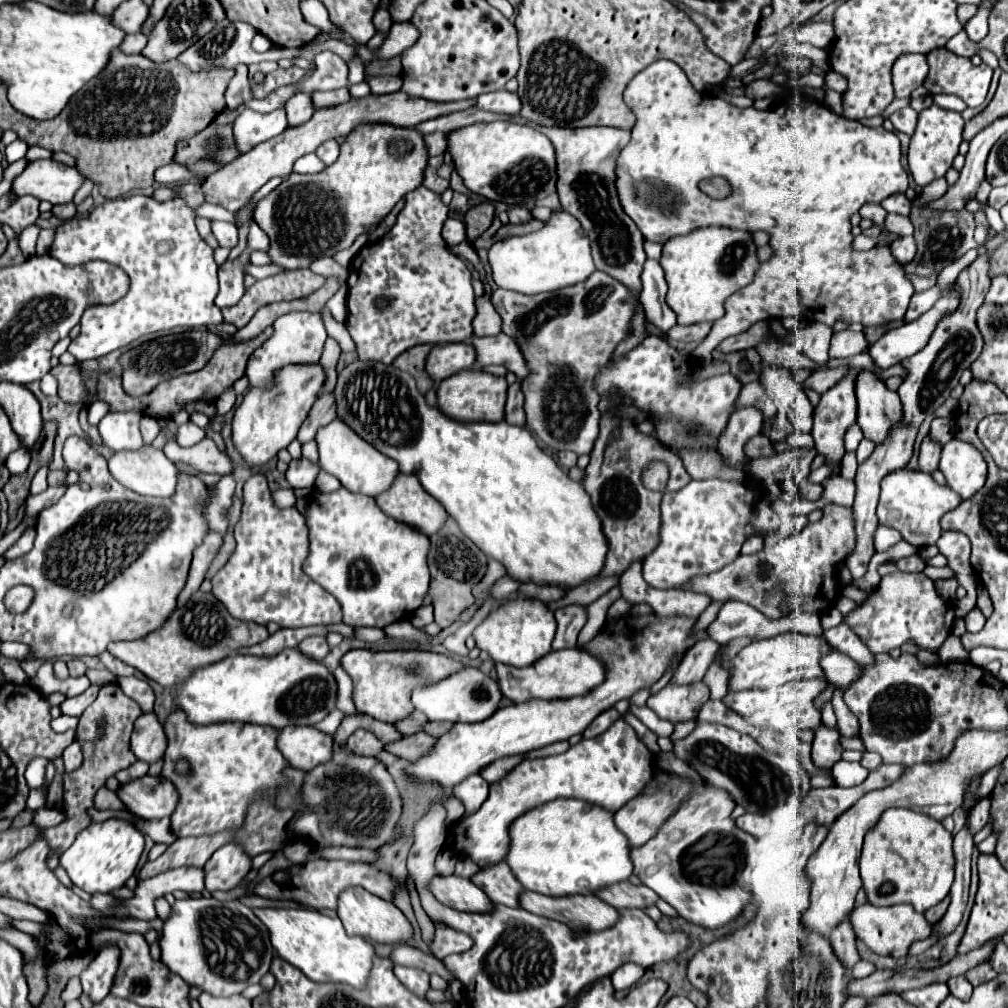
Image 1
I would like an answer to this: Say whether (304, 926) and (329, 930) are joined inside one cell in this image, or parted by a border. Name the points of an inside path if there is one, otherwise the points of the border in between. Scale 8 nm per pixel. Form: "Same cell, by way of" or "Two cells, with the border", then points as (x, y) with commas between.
Same cell, by way of (317, 929)

